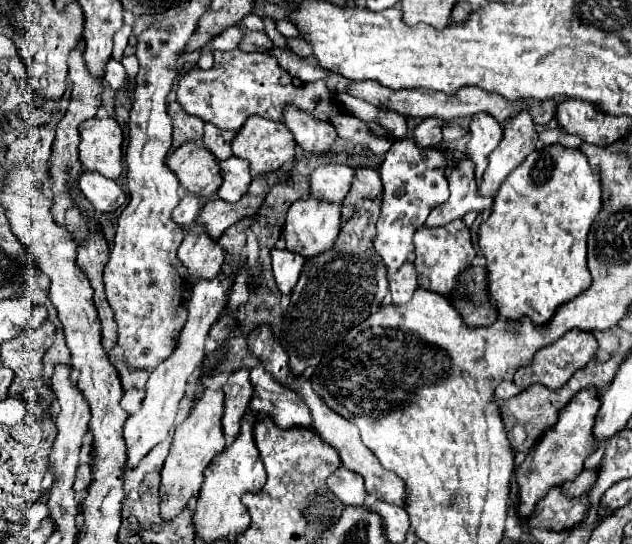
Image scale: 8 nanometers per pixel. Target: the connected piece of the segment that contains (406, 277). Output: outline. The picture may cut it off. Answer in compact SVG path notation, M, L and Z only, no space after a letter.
M407 261L397 273L389 275L389 291L393 295L393 303L395 305L407 303L417 287L419 287L417 271L415 271L411 261Z

